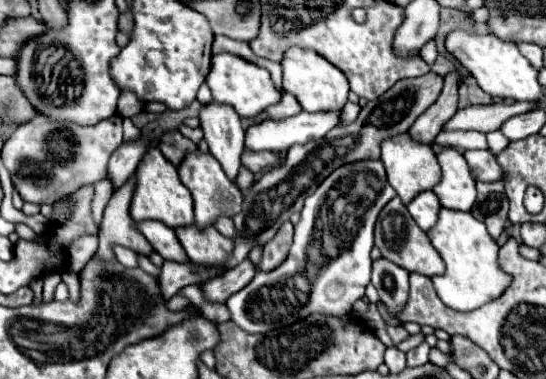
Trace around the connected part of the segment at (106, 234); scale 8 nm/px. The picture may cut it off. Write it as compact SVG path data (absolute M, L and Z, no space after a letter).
M131 178L131 182L127 182L127 186L123 186L123 190L119 190L111 196L111 200L105 208L103 224L101 224L101 232L99 232L99 250L97 250L97 254L101 258L115 258L111 252L111 248L115 244L131 248L133 252L139 252L143 256L149 256L153 252L153 246L147 242L147 238L143 238L133 228L133 220L129 216L133 186L135 186L135 182Z

